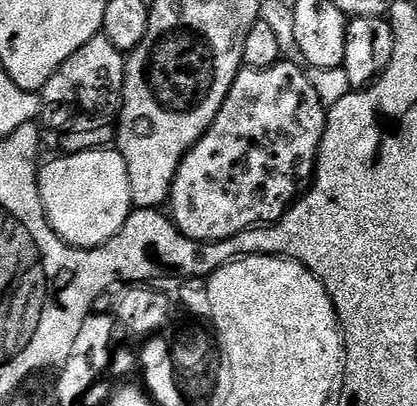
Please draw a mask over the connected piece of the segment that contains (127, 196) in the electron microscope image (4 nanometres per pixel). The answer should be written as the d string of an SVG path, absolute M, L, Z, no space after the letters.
M115 148L83 150L44 163L39 169L39 193L51 228L75 248L99 248L113 239L134 207L128 167Z

